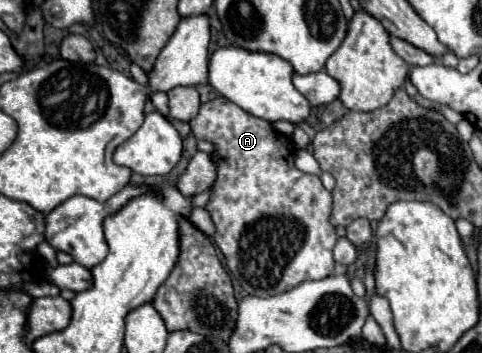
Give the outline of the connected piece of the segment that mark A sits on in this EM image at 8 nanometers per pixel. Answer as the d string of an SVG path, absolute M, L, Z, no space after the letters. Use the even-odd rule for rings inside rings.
M225 96L205 102L189 124L197 140L207 140L215 148L211 160L217 168L217 178L205 210L211 214L217 228L213 240L223 252L229 272L239 280L243 290L251 296L273 296L305 280L327 278L335 268L333 246L337 240L337 232L329 224L331 192L323 188L319 176L305 174L293 164L293 142L285 134L279 134L271 122L247 114Z

